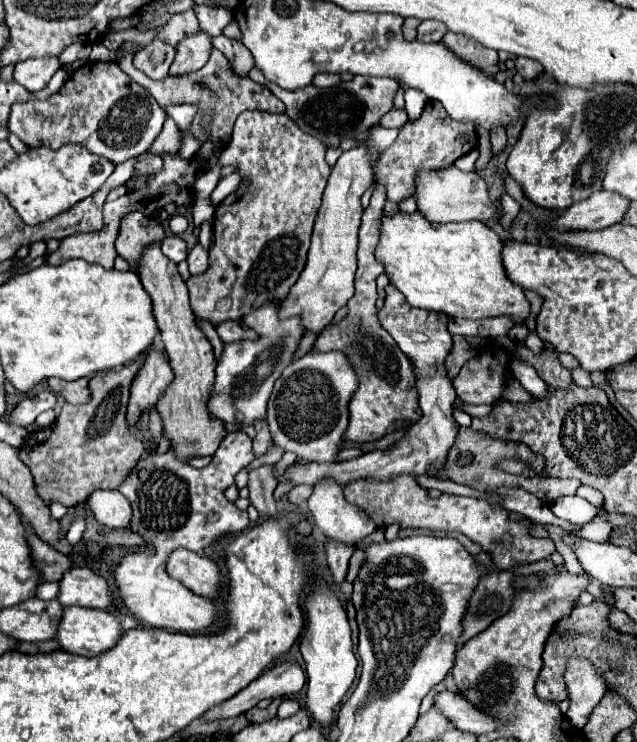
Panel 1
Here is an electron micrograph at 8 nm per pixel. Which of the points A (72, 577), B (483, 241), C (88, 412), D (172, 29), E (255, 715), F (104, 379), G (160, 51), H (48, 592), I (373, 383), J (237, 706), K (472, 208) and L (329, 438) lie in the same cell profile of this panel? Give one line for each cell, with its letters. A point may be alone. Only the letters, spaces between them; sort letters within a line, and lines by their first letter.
A
B
C F
D
E
G
H
I
J
K
L

